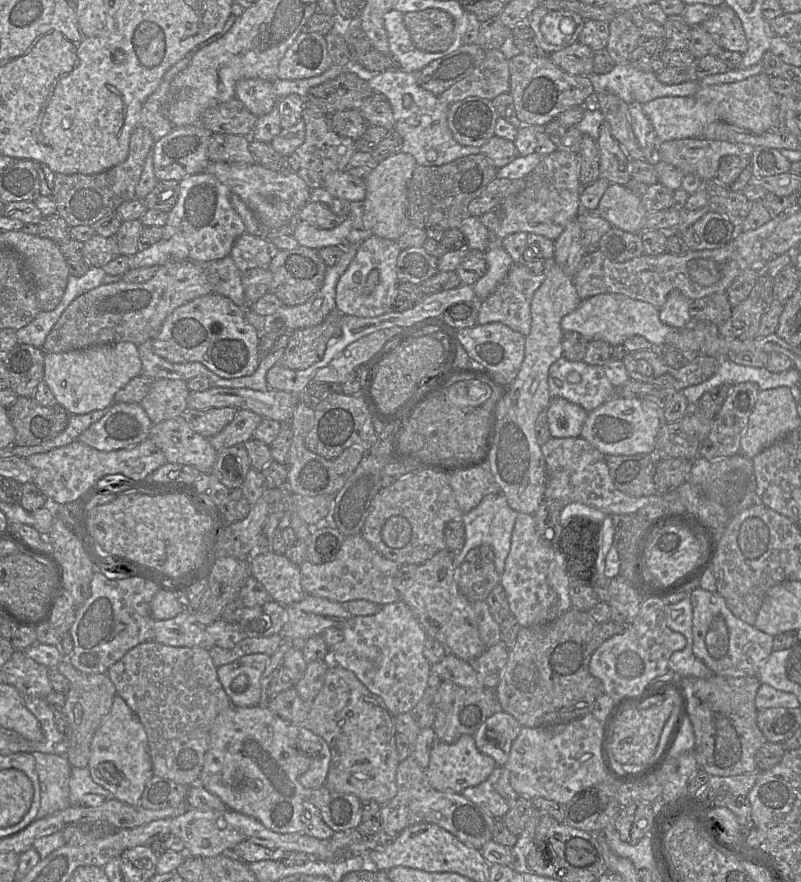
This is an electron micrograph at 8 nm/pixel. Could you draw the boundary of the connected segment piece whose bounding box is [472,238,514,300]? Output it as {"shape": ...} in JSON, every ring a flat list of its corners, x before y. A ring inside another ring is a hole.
{"shape":[[494,238,492,244,485,251,487,272,472,287,479,300,488,297,502,282,514,262,506,250]]}

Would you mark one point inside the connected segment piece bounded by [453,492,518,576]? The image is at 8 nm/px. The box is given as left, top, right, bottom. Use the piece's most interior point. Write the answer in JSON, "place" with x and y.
{"place":[491,522]}

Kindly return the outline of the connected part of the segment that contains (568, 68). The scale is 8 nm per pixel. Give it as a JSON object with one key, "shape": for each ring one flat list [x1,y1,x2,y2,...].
{"shape":[[579,42,549,55,564,72,573,76,590,76,593,73,593,50]]}

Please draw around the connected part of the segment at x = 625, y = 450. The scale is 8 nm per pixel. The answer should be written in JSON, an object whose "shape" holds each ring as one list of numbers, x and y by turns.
{"shape":[[614,395,605,403,603,403,601,406,599,406,595,410,588,413,588,416,583,425,580,437,586,439,590,444,592,444,596,449,598,449,604,455,634,455,634,454,640,454,640,453,653,453,654,448,655,448,656,437,657,437,660,426,663,423,672,423,672,422,663,422,662,410,663,409,658,408,654,404,645,402,641,398,623,398,623,397]]}

